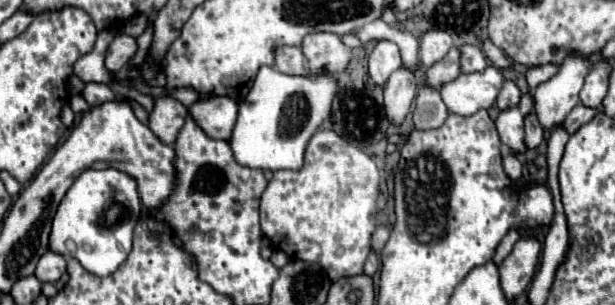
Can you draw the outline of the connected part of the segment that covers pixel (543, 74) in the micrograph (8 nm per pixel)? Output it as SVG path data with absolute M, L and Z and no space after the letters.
M544 64L544 66L534 66L526 72L526 80L528 80L528 86L534 90L538 84L542 84L544 80L550 80L554 74L558 72L558 66L556 64Z

